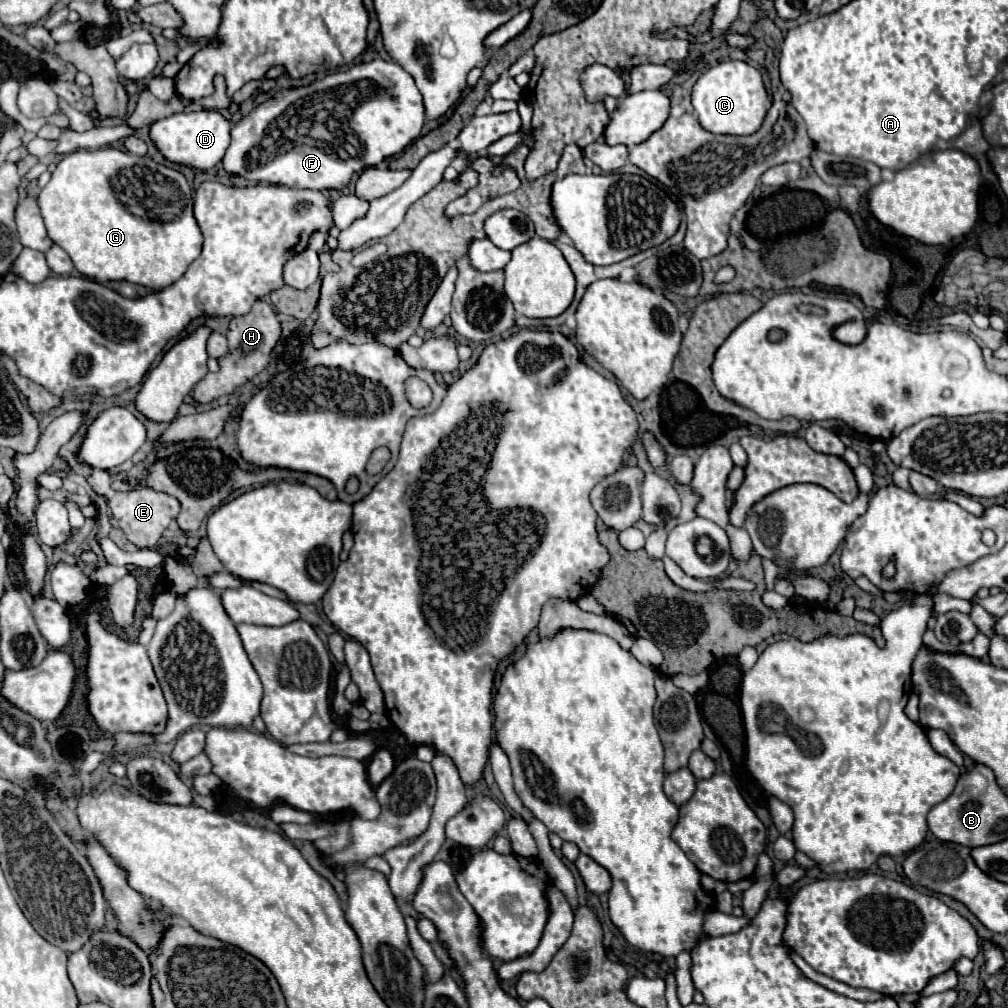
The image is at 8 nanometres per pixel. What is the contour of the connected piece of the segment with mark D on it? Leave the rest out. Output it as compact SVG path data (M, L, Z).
M203 109L203 111L191 111L191 113L177 113L167 119L161 119L151 125L149 135L151 135L153 143L157 145L157 151L165 159L207 171L223 159L223 155L231 143L229 131L231 131L229 119L225 119L219 111Z

